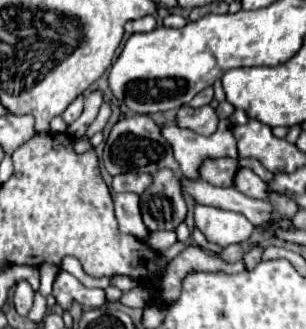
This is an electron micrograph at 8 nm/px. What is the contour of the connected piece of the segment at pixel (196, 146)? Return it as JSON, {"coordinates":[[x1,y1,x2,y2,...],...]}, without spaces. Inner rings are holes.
{"coordinates":[[220,120,220,126,212,136,200,136,176,124,164,124,160,132,172,146,182,174,188,178,200,176,198,168,206,158,238,158,236,138,232,134,230,120]]}

